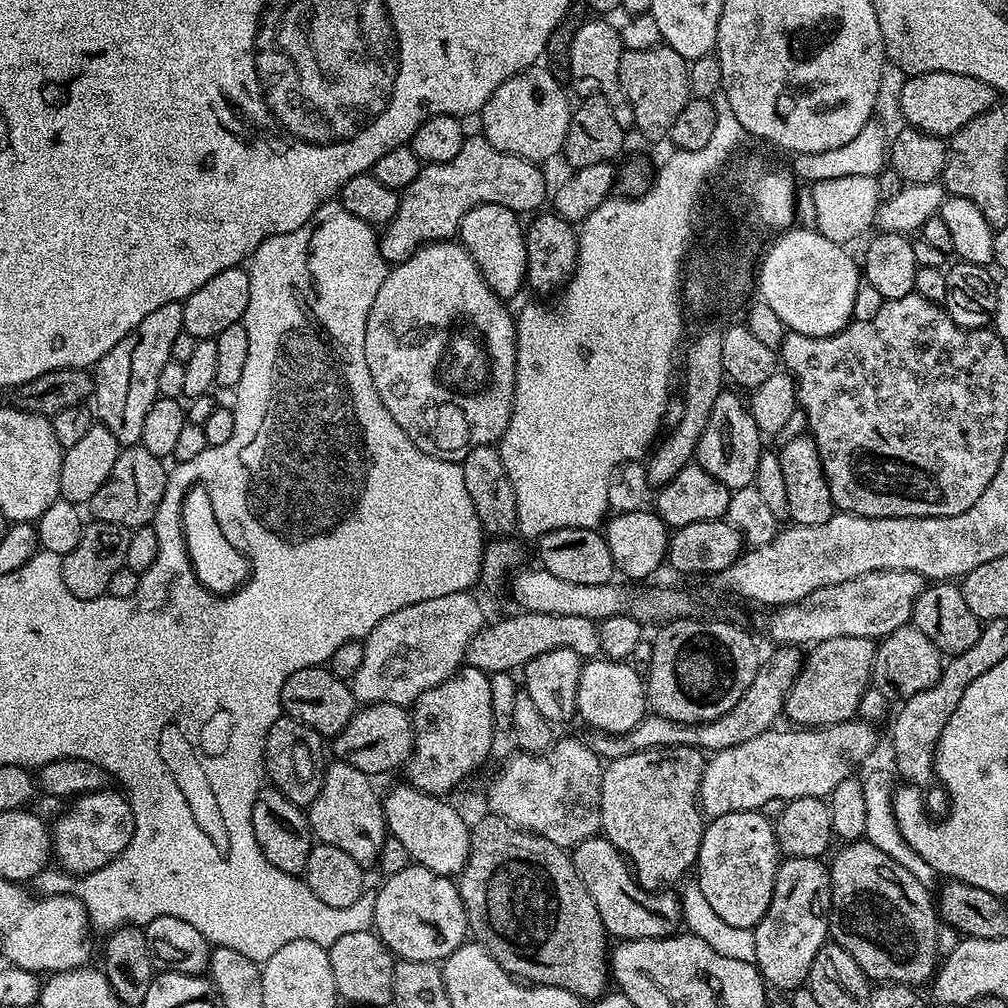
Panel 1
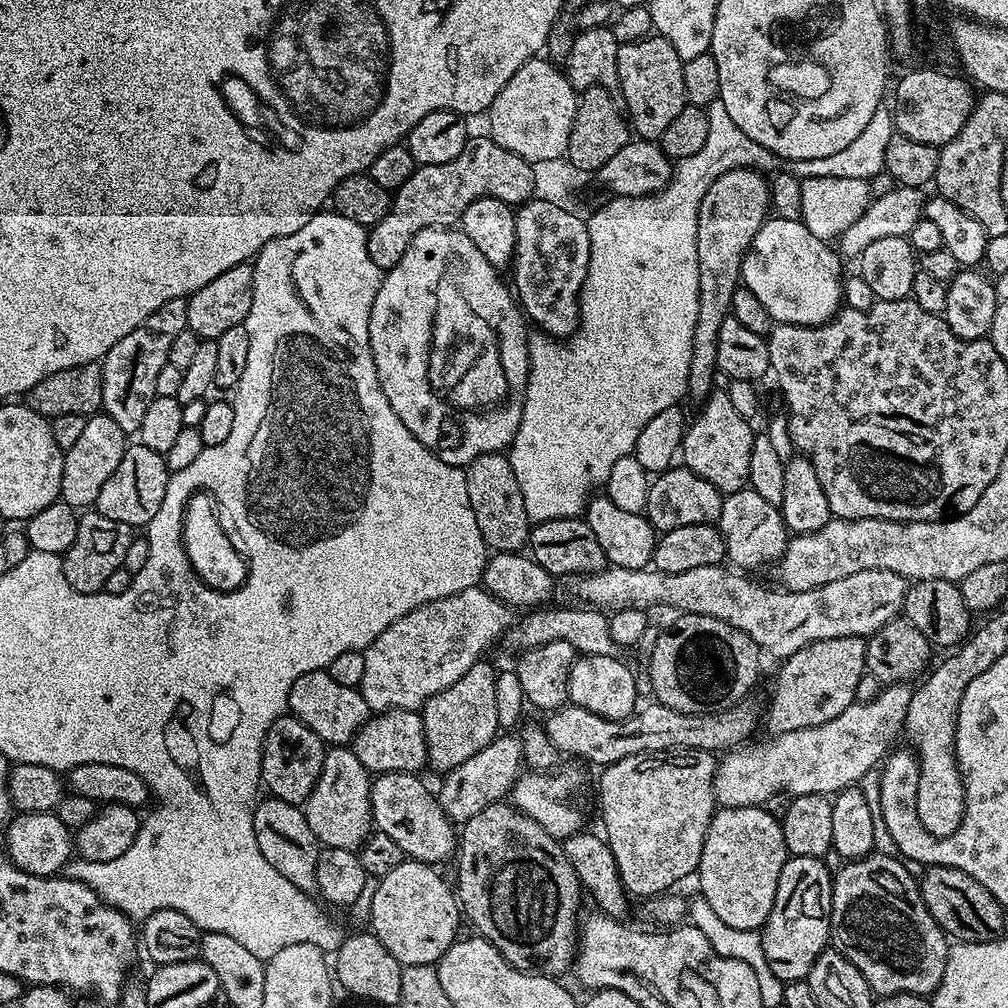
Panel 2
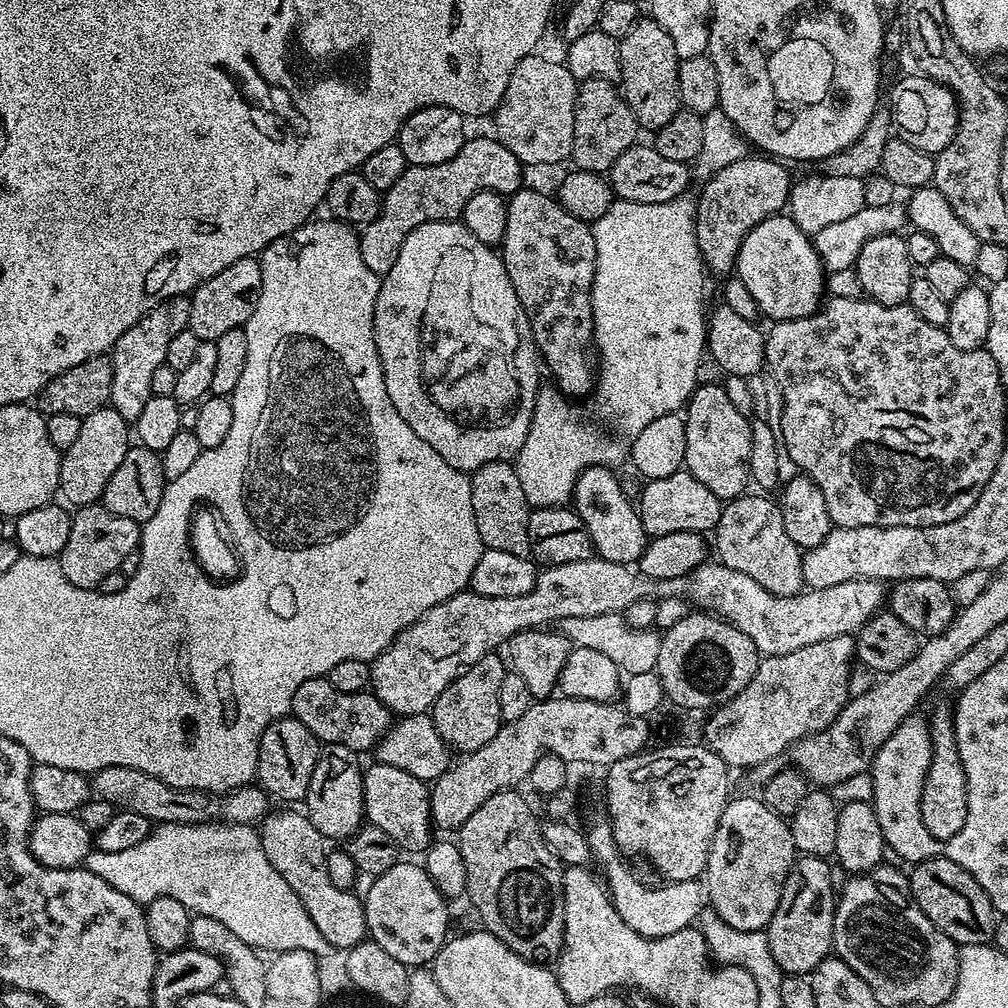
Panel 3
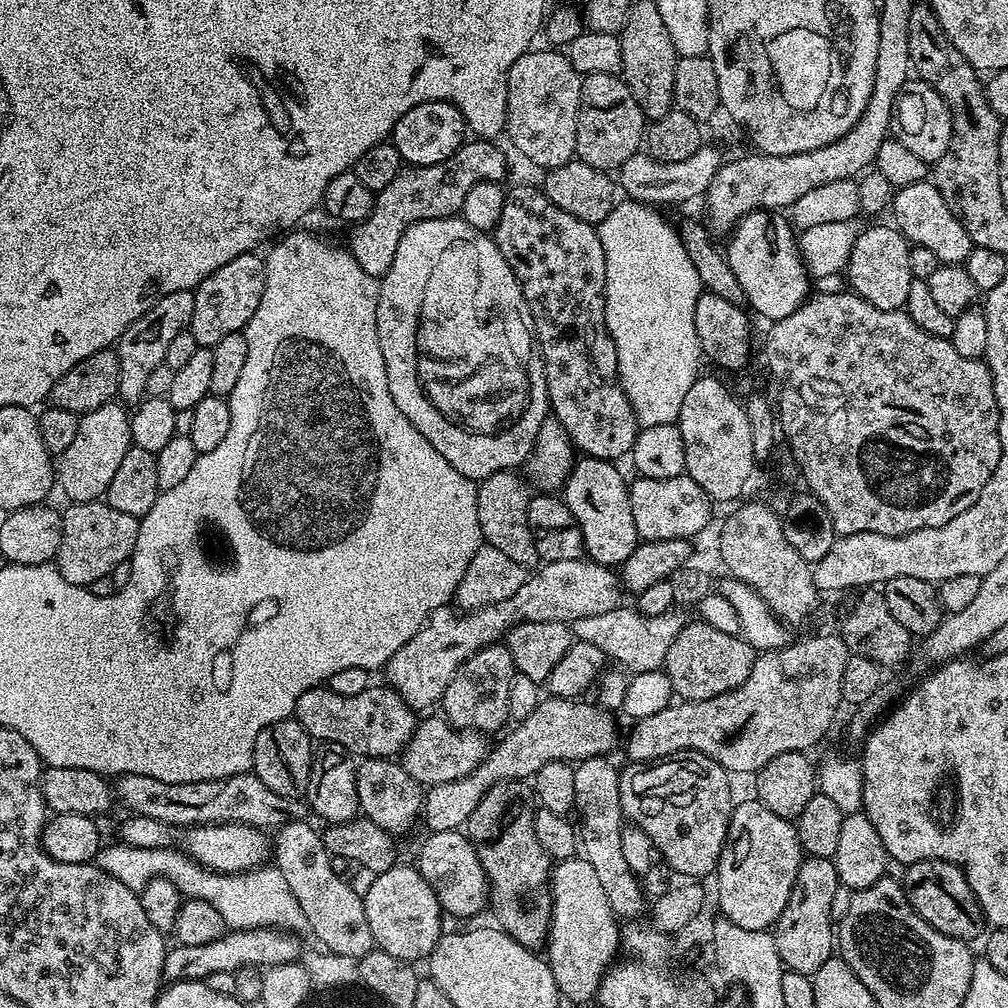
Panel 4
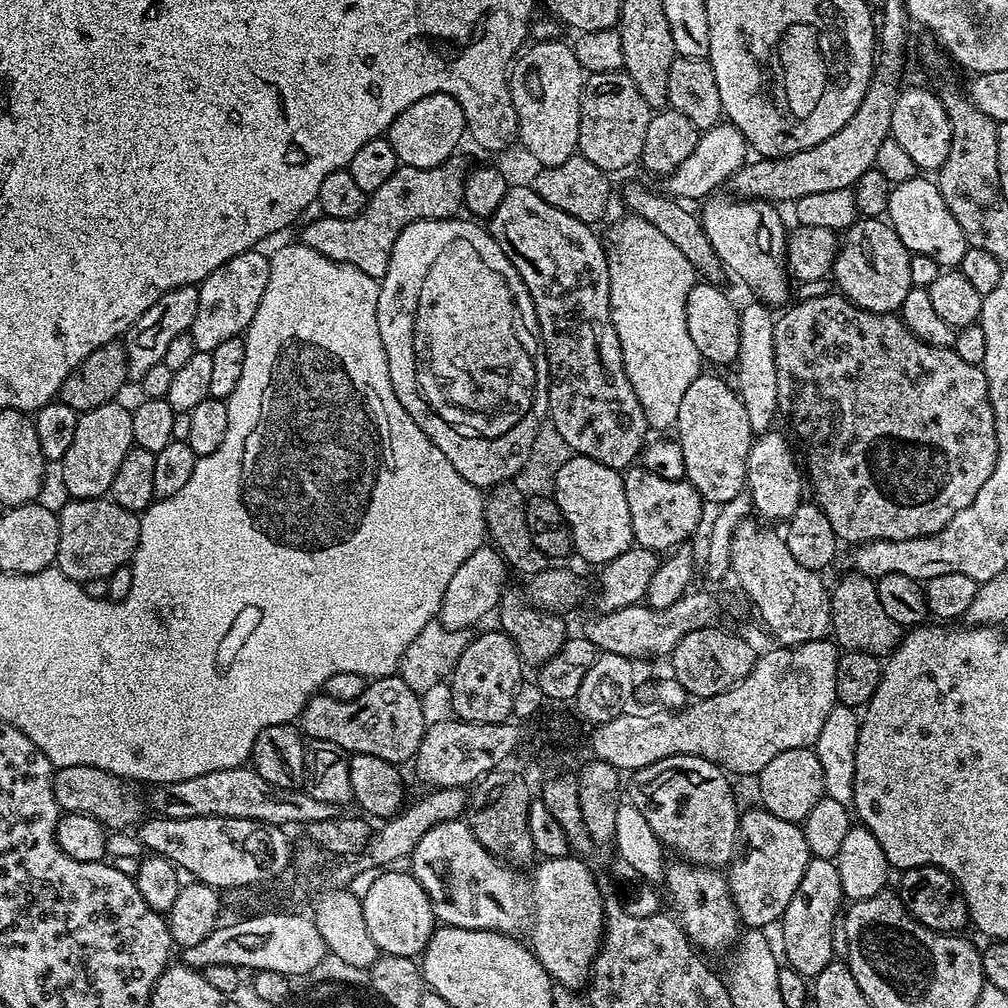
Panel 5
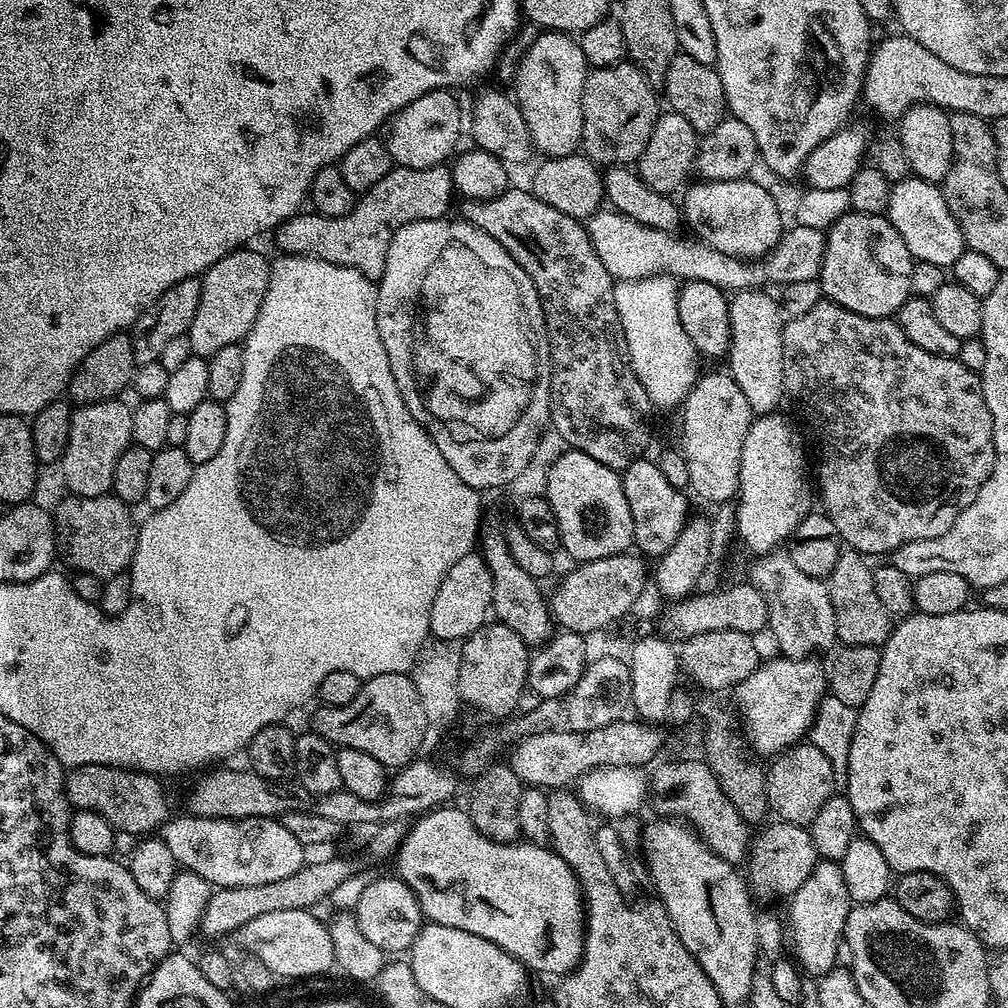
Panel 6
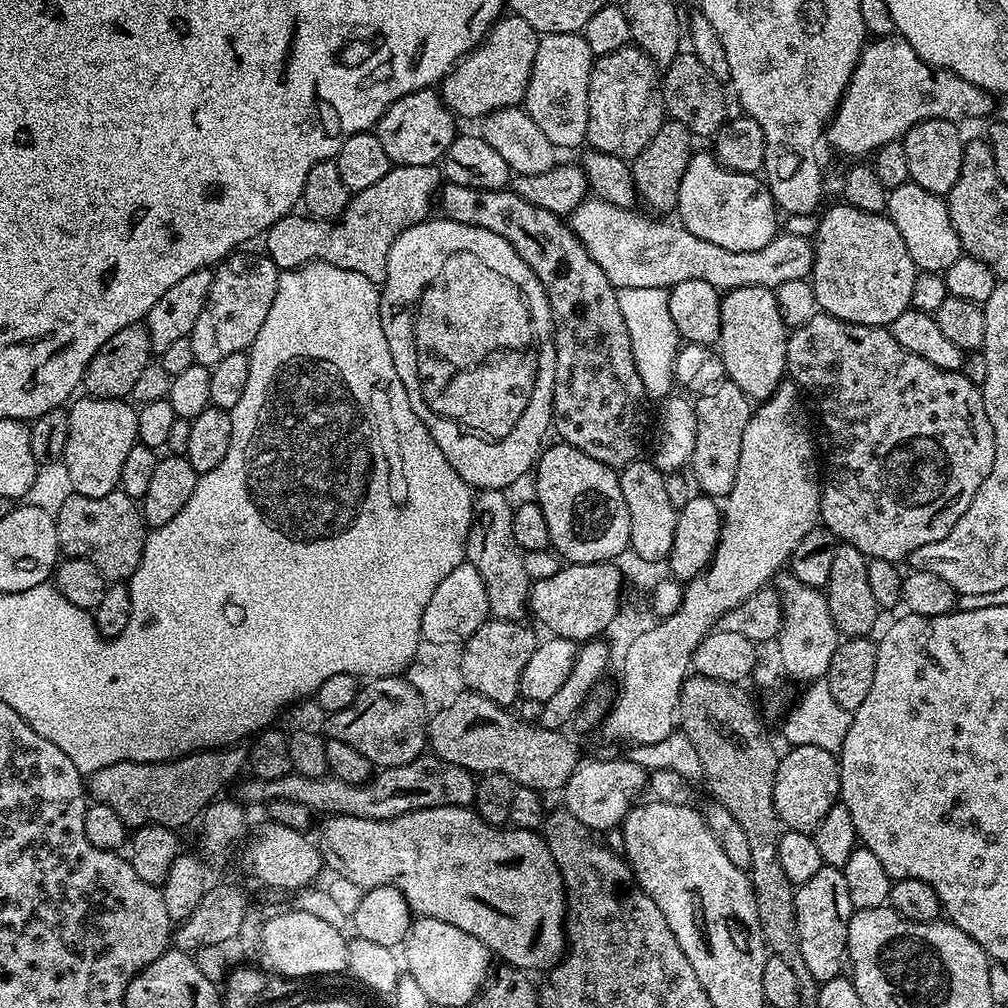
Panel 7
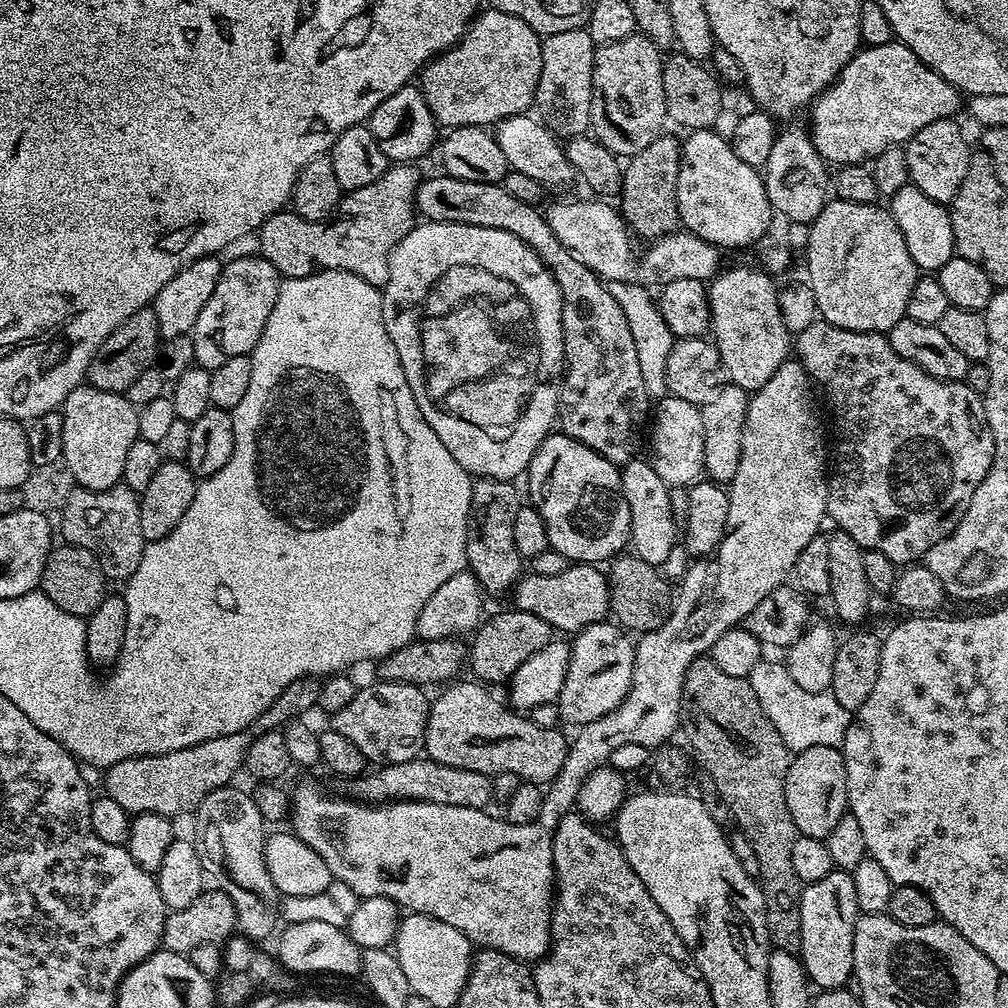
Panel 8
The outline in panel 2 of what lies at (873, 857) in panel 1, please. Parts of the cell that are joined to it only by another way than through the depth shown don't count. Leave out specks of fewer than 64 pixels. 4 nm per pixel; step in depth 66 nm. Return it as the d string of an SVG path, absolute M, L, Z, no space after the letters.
M878 851L847 861L843 866L845 868L832 877L831 947L862 970L862 978L866 978L877 997L894 994L930 997L942 982L950 940L938 922L934 922L930 910L926 910L917 877L908 873L909 865L903 859L884 856Z

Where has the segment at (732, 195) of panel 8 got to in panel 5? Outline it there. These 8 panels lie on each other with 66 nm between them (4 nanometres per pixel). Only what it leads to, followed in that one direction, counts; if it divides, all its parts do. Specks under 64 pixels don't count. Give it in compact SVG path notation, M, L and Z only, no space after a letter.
M716 194L705 199L702 204L704 209L699 209L698 212L701 226L705 228L706 237L717 252L718 258L721 259L725 269L731 275L733 272L756 295L753 297L759 303L769 306L787 305L789 303L788 280L790 281L790 273L786 267L786 228L784 232L784 220L780 217L779 210L776 209L779 207L767 200L736 199L731 195L728 195L729 197L720 195L724 194Z

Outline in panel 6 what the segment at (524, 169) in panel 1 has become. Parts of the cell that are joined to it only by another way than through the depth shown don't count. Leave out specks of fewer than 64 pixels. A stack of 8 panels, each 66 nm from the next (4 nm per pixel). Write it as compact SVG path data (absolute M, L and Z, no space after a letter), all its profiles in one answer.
M435 164L429 168L393 166L390 174L386 174L386 178L382 178L382 182L370 186L370 190L366 190L357 199L356 205L346 215L330 218L319 214L311 214L312 216L297 214L275 229L274 237L276 236L276 244L280 247L281 253L290 256L316 256L331 264L358 270L366 279L379 282L386 270L386 254L390 250L390 242L394 238L394 234L398 230L402 230L402 226L413 224L419 220L445 219L449 215L448 207L452 204L452 196L454 197L454 189L451 167L444 164Z

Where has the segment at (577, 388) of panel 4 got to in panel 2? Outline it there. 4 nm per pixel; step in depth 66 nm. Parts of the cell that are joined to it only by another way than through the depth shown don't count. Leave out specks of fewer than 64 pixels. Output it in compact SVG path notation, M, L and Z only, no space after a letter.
M533 198L515 209L516 245L510 265L514 295L523 315L539 331L557 338L573 336L580 327L580 291L590 266L587 223L569 208Z

